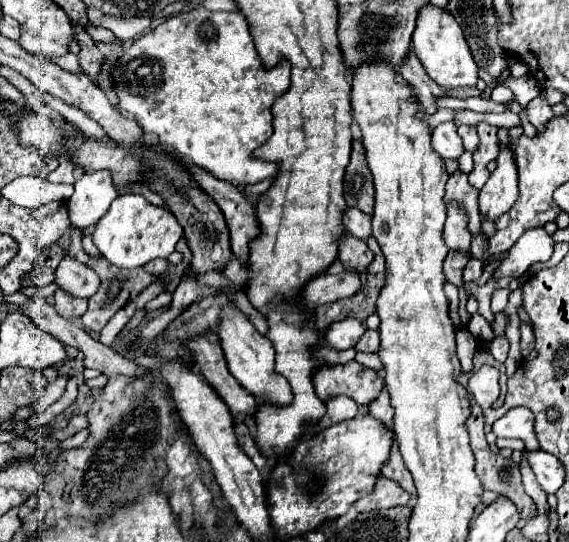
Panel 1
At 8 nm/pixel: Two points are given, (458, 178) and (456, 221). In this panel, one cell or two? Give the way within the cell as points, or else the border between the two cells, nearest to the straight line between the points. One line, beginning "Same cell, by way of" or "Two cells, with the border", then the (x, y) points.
Two cells, with the border (448, 207), (451, 204), (458, 204), (463, 208), (464, 213), (467, 215), (468, 229), (473, 236)

